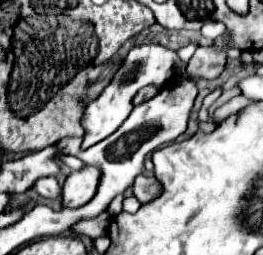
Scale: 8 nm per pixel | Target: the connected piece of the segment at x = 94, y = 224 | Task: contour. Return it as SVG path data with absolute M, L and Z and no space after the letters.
M104 210L102 214L98 214L98 218L82 218L82 222L76 222L74 226L70 226L70 230L78 236L88 236L88 238L98 238L102 234L106 234L106 226L110 226L112 216L108 214L108 210Z

